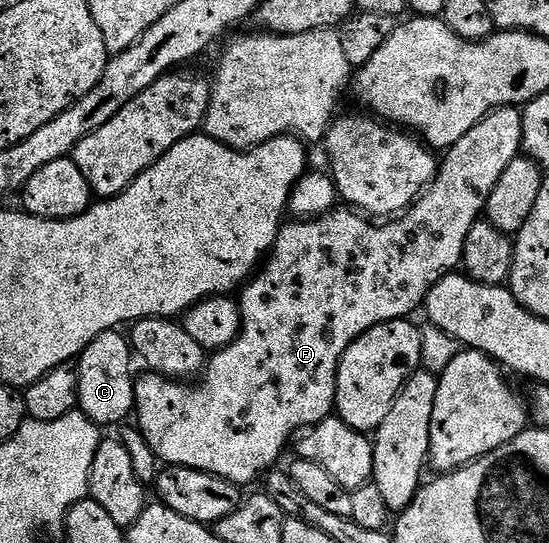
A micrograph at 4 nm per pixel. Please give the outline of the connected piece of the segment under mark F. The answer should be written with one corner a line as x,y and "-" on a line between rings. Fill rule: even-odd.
516,106
498,108
480,120
478,126
474,126
474,130
467,132
460,141
443,153
444,160
442,156
438,164
436,179
432,181
424,195
399,218
392,218
387,222
373,222
361,215
359,211
340,206
315,220
296,220
288,225
285,223
277,231
276,241
272,243
272,251
263,261
262,267
239,289
238,303
242,327
238,338
234,342
230,342
230,346
219,348
217,352
211,353
207,357
206,367
195,382
170,380
166,376
155,374
144,374
144,377
139,377
136,380
134,420
141,434
146,438
146,442
150,442
156,459
168,466
209,472
215,476
221,476
223,480
247,486
251,480
259,481
265,473
277,467
276,459
283,454
288,439
290,439
290,444
297,434
303,433
313,424
321,424
325,418
333,415
336,407
336,371
340,365
340,355
363,332
370,330
375,324
385,324
391,320
403,320
411,317
413,315
411,312
419,304
421,307
427,301
428,291
444,276
453,275
461,267
466,246
466,234
470,234
470,226
474,226
474,222
481,219
486,208
486,201
490,198
494,186
498,186
498,178
502,178
502,170
506,170
506,166
510,166
510,162
514,162
517,156
521,155
522,118
520,114
521,109

